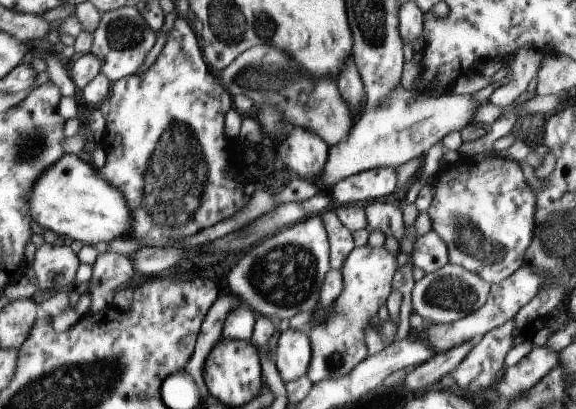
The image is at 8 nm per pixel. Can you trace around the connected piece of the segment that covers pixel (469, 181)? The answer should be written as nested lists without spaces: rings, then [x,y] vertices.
[[[504,153],[487,155],[481,162],[472,161],[465,156],[461,157],[459,162],[453,163],[451,166],[446,164],[443,168],[440,168],[435,178],[435,182],[433,183],[435,195],[429,205],[429,209],[427,209],[427,213],[432,223],[431,229],[436,231],[437,235],[446,243],[449,263],[464,267],[489,284],[496,284],[507,279],[516,269],[524,265],[525,253],[531,247],[533,235],[535,235],[535,209],[537,209],[538,201],[535,201],[536,191],[528,184],[519,162],[508,159]]]

